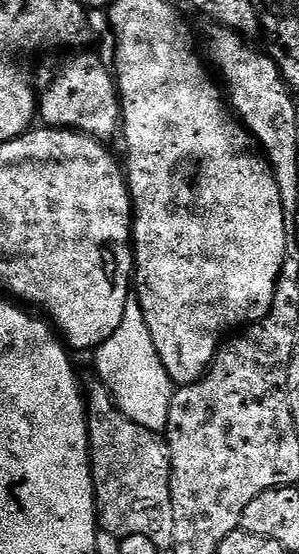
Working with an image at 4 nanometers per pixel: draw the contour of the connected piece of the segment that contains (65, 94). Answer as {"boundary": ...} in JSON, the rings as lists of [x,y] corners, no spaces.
{"boundary":[[[77,53],[73,58],[70,59],[69,62],[66,63],[65,66],[62,67],[61,70],[58,71],[57,74],[53,77],[53,82],[50,83],[49,86],[46,87],[45,90],[40,90],[39,93],[39,121],[42,126],[52,127],[55,129],[76,129],[79,133],[85,133],[89,137],[96,137],[98,139],[109,139],[105,137],[113,137],[118,136],[119,126],[122,124],[121,120],[121,97],[117,93],[117,82],[115,80],[115,73],[112,68],[109,69],[105,66],[105,61],[100,57],[97,53]]]}

